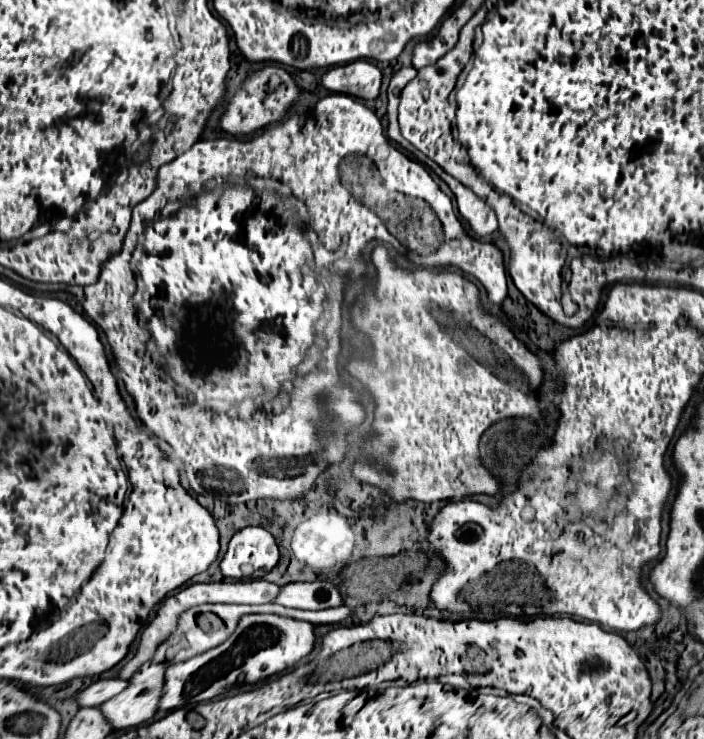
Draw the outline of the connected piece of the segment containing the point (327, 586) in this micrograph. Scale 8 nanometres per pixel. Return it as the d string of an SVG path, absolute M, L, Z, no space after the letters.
M293 582L283 586L275 600L281 606L301 610L325 610L343 604L341 592L333 582Z

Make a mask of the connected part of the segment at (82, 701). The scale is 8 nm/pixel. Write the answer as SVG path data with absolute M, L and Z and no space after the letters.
M97 680L93 682L87 690L83 690L77 698L79 706L85 708L85 706L99 706L103 704L105 700L109 700L111 696L117 696L119 692L123 692L123 688L127 688L127 680Z

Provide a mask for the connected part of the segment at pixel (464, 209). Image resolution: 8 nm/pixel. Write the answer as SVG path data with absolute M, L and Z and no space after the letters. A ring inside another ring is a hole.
M443 174L443 180L447 180L451 192L455 194L459 214L469 222L473 232L477 236L493 234L497 230L497 216L495 216L493 208L489 204L485 204L481 198L477 198L473 194L473 190L469 190L461 182L457 182L453 176Z

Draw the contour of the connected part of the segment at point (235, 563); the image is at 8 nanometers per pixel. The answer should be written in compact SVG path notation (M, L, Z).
M243 528L229 542L221 572L233 580L263 578L277 566L279 556L277 542L265 528Z

